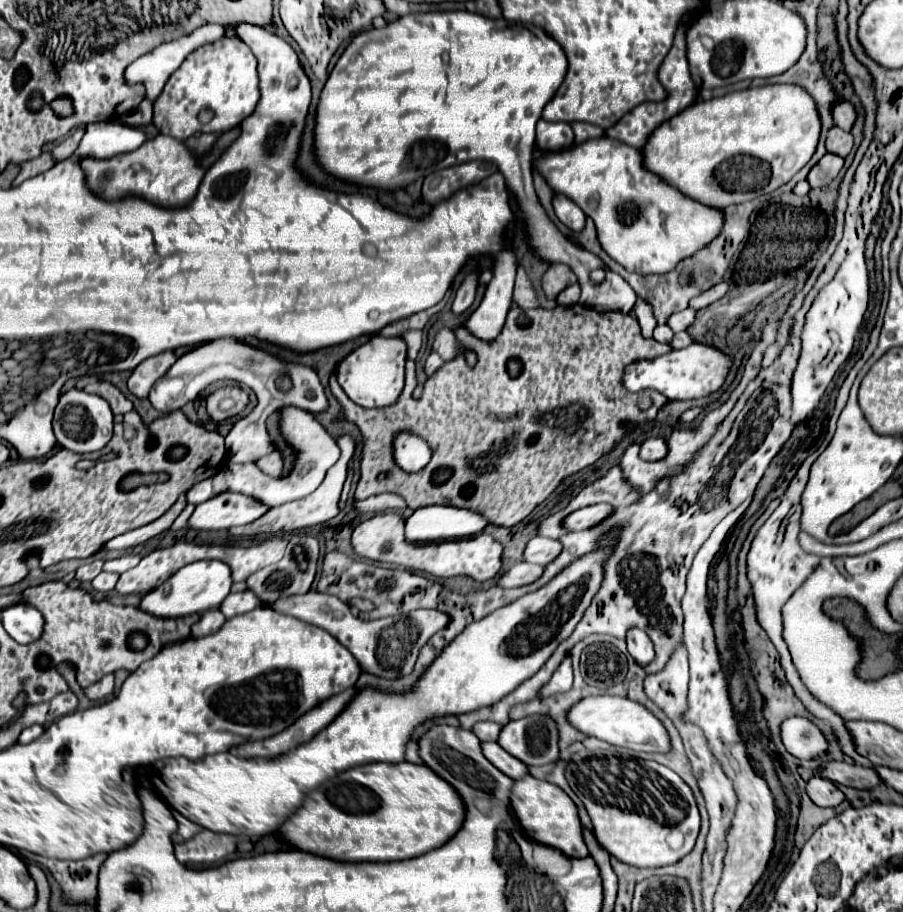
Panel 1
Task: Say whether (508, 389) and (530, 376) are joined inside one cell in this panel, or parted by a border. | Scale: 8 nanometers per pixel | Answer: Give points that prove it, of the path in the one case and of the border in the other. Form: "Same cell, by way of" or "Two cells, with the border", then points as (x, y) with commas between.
Same cell, by way of (519, 385)

